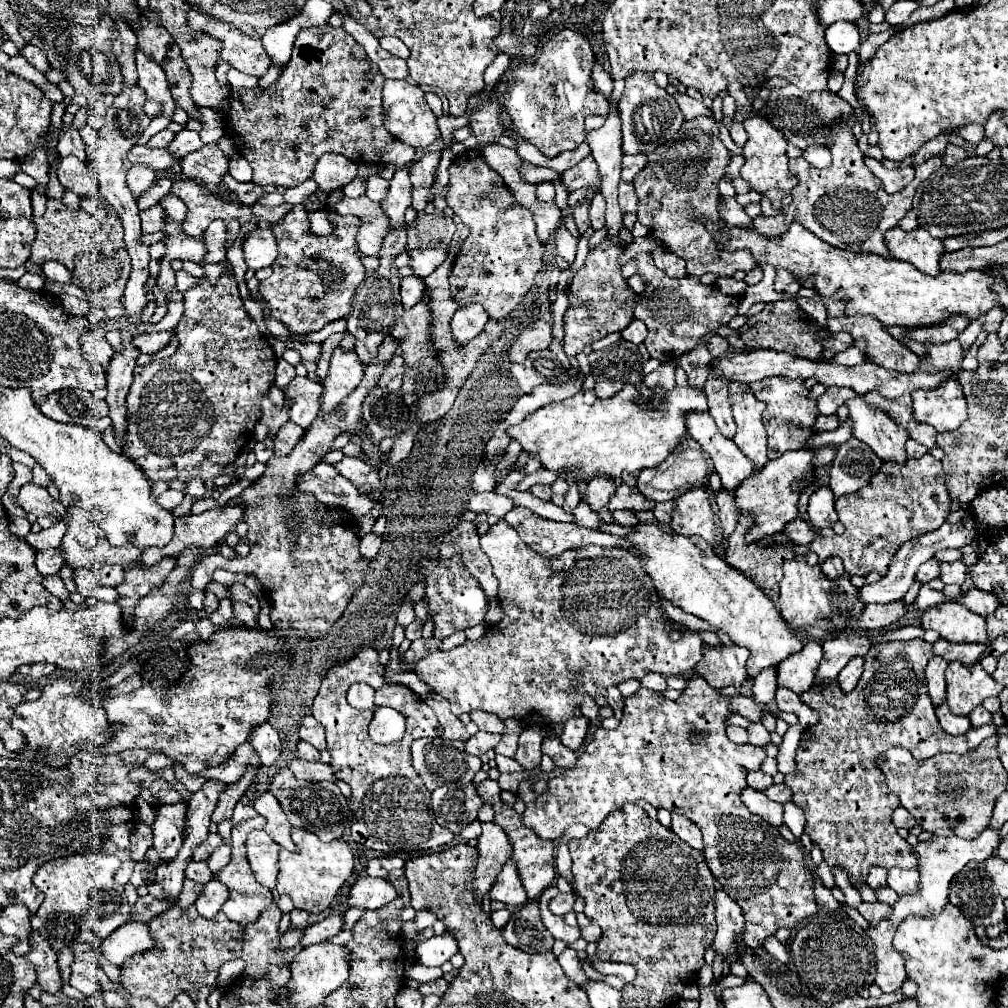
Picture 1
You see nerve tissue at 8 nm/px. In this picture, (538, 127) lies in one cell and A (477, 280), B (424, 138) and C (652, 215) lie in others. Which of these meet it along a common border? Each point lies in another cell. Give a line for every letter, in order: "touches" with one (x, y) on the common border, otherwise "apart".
A: touches (500, 103)
B: apart
C: apart

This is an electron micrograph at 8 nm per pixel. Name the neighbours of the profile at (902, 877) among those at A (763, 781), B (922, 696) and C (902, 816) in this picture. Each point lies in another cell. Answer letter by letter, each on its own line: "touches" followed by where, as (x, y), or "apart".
A: apart
B: touches (903, 868)
C: apart

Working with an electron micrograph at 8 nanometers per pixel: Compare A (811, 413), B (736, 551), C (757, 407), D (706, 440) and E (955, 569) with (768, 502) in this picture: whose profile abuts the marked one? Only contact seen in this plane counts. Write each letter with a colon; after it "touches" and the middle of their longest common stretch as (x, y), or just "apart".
A: touches (798, 449)
B: touches (748, 529)
C: touches (762, 468)
D: touches (744, 481)
E: apart

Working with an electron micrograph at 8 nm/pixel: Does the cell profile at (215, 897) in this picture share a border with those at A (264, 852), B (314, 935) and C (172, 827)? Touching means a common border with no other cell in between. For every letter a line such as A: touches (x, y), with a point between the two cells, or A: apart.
A: apart
B: apart
C: apart

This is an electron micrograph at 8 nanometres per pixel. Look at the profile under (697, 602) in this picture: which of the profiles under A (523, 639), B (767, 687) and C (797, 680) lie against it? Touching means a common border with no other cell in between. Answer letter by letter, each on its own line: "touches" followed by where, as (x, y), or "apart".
A: touches (646, 573)
B: touches (764, 669)
C: touches (789, 656)

